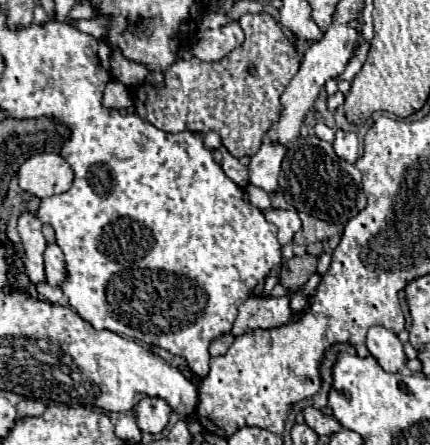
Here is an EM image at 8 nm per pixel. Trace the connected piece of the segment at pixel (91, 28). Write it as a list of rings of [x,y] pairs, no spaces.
[[[96,18],[96,20],[78,20],[74,24],[76,30],[80,32],[86,32],[86,34],[92,34],[94,38],[102,38],[106,34],[106,18]]]

